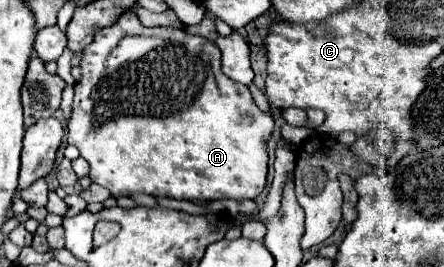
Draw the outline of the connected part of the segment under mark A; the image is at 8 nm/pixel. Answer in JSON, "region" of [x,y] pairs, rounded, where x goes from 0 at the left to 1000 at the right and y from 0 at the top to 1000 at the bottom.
{"region":[[[383,101],[369,109],[369,124],[356,124],[351,139],[279,139],[279,154],[270,161],[270,176],[288,176],[288,184],[266,184],[266,176],[261,176],[261,184],[248,199],[252,236],[248,236],[248,213],[243,213],[234,281],[230,281],[230,296],[225,296],[207,333],[198,333],[194,348],[185,348],[185,341],[176,333],[180,311],[167,318],[167,401],[162,401],[162,446],[153,453],[149,521],[153,521],[158,543],[171,543],[171,551],[180,558],[180,588],[189,588],[189,596],[203,610],[203,670],[207,670],[212,685],[239,700],[239,708],[252,723],[252,738],[284,738],[288,723],[333,723],[333,730],[365,730],[365,738],[392,738],[392,745],[419,745],[419,753],[477,753],[477,745],[532,745],[532,753],[541,753],[541,745],[577,745],[577,738],[595,715],[595,700],[599,700],[599,655],[604,655],[604,566],[599,566],[599,536],[604,536],[604,521],[608,521],[608,506],[613,506],[617,446],[613,446],[608,423],[586,416],[586,408],[577,401],[577,386],[572,386],[572,371],[568,371],[568,348],[563,348],[563,378],[554,386],[554,393],[559,393],[554,416],[541,408],[536,393],[500,393],[500,386],[491,386],[491,378],[495,378],[495,341],[491,341],[491,318],[486,318],[486,311],[509,311],[509,288],[505,288],[505,273],[500,273],[500,258],[495,258],[495,184],[491,184],[477,154],[468,154],[468,146],[459,146],[459,139],[423,131],[419,116],[405,116],[405,124],[401,124],[401,116],[383,109]]]}

